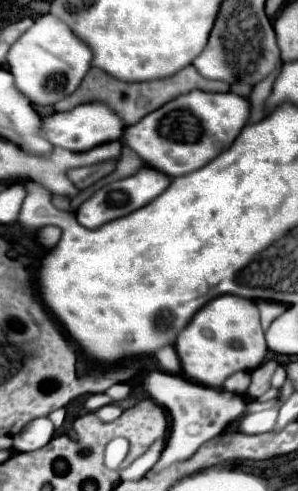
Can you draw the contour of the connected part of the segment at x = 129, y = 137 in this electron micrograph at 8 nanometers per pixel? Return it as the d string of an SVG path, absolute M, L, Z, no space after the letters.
M193 90L153 110L137 124L127 126L121 140L155 170L175 178L203 168L209 160L213 160L213 156L219 156L225 148L229 148L245 126L247 116L249 102L237 94Z

